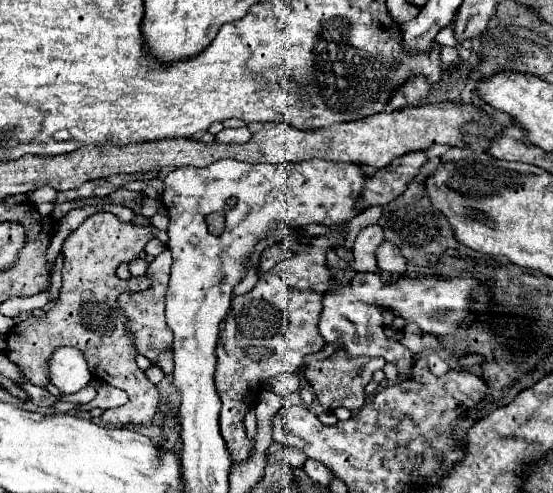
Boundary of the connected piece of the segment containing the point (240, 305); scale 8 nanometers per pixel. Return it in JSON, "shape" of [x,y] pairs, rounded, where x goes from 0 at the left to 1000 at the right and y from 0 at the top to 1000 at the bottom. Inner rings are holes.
{"shape":[[[544,511],[486,548],[454,592],[421,604],[392,690],[389,783],[403,819],[396,856],[400,880],[425,937],[447,929],[458,905],[439,860],[447,819],[454,819],[447,815],[447,795],[450,807],[458,807],[483,767],[537,755],[555,718],[577,714],[588,702],[573,653],[584,625],[580,604],[599,576],[602,564],[588,540],[588,519]]]}

